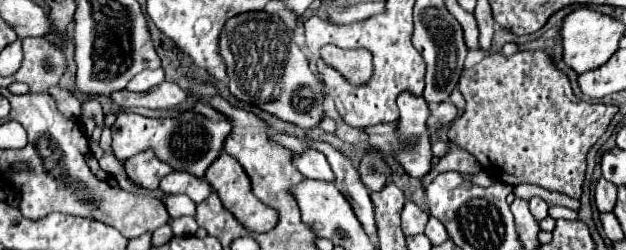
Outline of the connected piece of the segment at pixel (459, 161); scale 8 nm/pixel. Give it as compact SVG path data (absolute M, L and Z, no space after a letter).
M449 142L449 154L447 154L445 158L441 158L441 160L437 162L437 166L435 166L427 176L423 176L423 188L425 188L437 174L447 172L449 168L457 168L457 172L461 172L461 174L477 174L477 172L481 172L481 164L477 162L475 156L467 154L465 150L459 150L453 142Z

